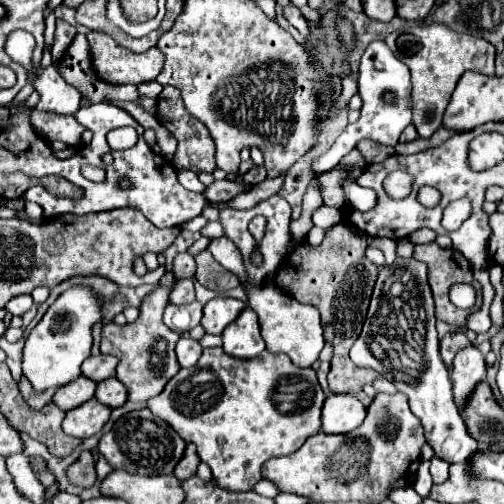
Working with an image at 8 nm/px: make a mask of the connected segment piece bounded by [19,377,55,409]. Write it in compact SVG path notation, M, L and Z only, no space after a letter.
M21 377L21 381L19 381L19 391L21 391L25 403L27 403L29 407L33 407L33 409L43 409L47 403L51 403L53 393L55 393L55 389L49 389L49 391L35 391L35 389L31 387L31 383L29 383L25 377Z

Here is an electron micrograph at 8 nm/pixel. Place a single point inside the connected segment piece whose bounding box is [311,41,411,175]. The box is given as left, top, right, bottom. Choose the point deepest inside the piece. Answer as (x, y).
(384, 86)

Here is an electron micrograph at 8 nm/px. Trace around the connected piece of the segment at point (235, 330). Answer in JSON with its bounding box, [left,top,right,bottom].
[223,309,265,359]

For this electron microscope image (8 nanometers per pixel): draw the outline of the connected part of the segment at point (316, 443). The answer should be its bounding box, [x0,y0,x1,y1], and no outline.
[263,393,425,503]

